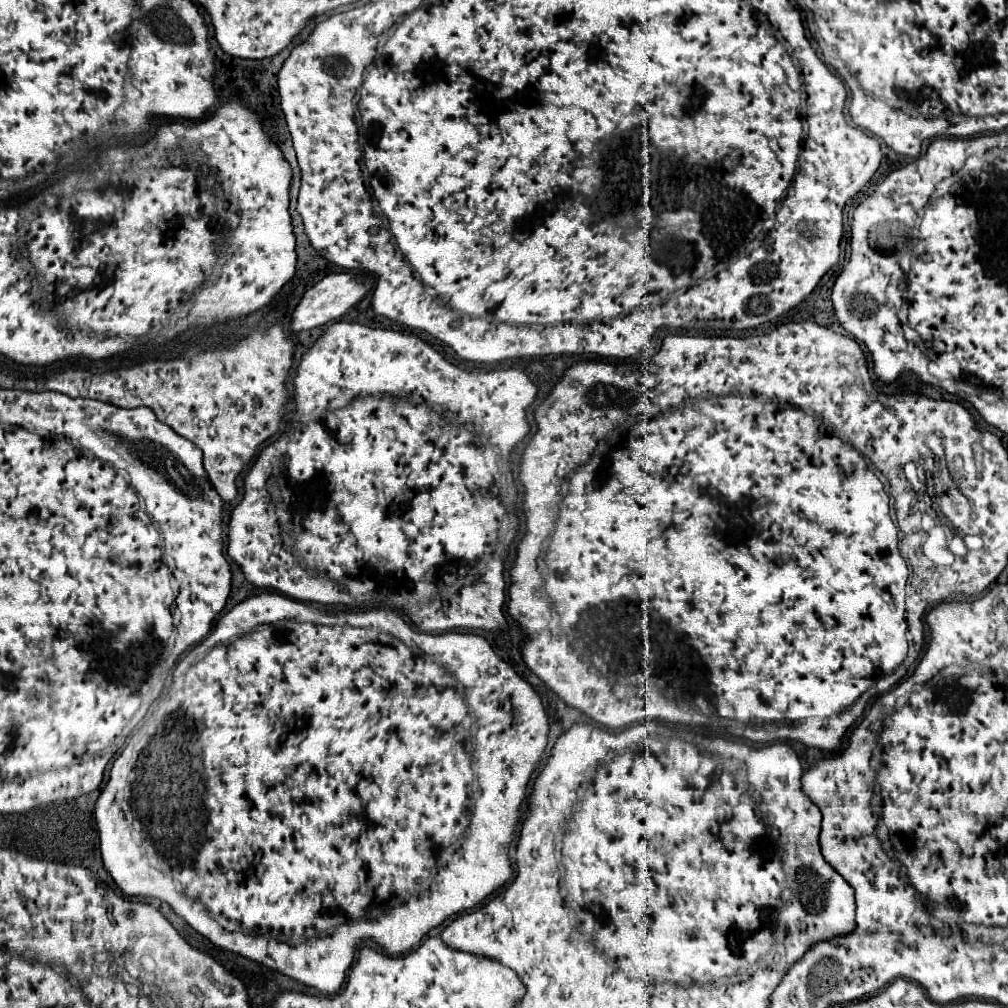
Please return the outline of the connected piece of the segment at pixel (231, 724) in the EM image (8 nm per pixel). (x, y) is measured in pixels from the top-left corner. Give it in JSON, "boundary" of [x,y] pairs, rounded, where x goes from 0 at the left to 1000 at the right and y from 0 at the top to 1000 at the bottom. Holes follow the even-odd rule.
{"boundary":[[[259,588],[243,594],[227,608],[223,608],[215,616],[211,628],[178,655],[172,668],[170,684],[158,695],[150,713],[130,731],[128,739],[124,741],[124,745],[130,745],[130,753],[140,751],[140,814],[174,814],[174,848],[172,838],[170,846],[166,846],[166,842],[162,842],[164,838],[154,838],[149,830],[144,830],[141,816],[134,811],[129,797],[126,797],[128,787],[122,785],[122,781],[126,779],[126,767],[122,765],[122,755],[117,751],[102,783],[104,789],[100,785],[94,799],[102,858],[120,883],[120,890],[146,891],[141,892],[143,894],[158,892],[165,895],[211,938],[229,945],[237,945],[318,985],[330,987],[338,981],[342,973],[344,961],[350,955],[352,938],[356,938],[356,934],[366,930],[376,936],[384,945],[398,947],[410,941],[430,920],[438,918],[447,908],[469,902],[483,888],[487,888],[489,882],[507,872],[505,838],[515,813],[515,801],[523,789],[523,777],[527,773],[527,767],[533,763],[533,755],[541,751],[543,727],[543,707],[531,684],[523,676],[519,676],[501,656],[497,656],[477,630],[453,626],[428,630],[412,626],[393,607],[381,602],[367,606],[314,604],[299,596],[283,596],[283,590],[277,588]],[[463,703],[465,709],[471,711],[473,721],[469,733],[469,755],[465,737],[461,741],[459,729],[453,727],[455,719],[463,711]],[[358,775],[368,775],[368,791],[360,791],[360,787],[356,785]],[[453,832],[455,840],[451,842],[449,852],[443,858],[434,860],[434,850],[438,848],[438,842],[447,840]],[[366,914],[372,914],[372,922],[362,920],[366,918]]]}

